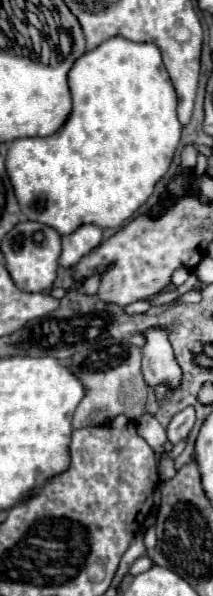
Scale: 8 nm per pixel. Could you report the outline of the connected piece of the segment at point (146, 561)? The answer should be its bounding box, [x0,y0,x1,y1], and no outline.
[128,557,154,577]

